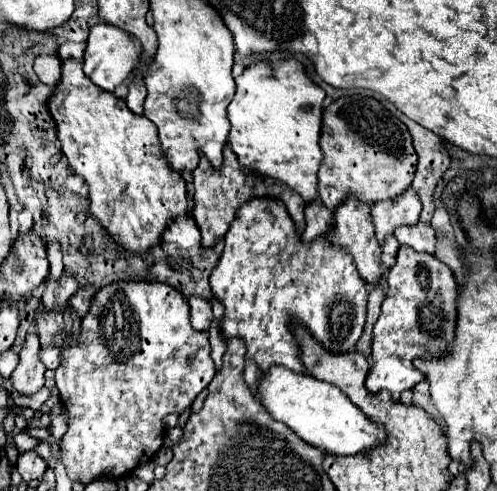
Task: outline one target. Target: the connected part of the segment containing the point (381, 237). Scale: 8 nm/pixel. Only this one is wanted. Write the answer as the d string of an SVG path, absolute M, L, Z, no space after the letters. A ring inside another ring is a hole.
M413 190L403 192L393 200L383 200L371 206L371 218L375 226L375 236L379 244L385 244L385 236L391 236L397 226L411 226L417 222L421 212L421 202Z

